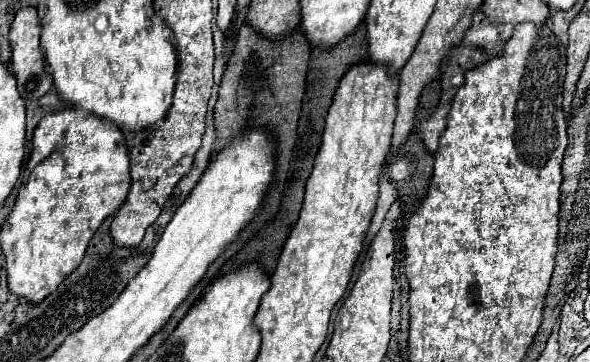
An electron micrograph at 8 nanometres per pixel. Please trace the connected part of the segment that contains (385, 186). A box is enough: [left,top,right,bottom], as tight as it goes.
[364,175,396,247]

